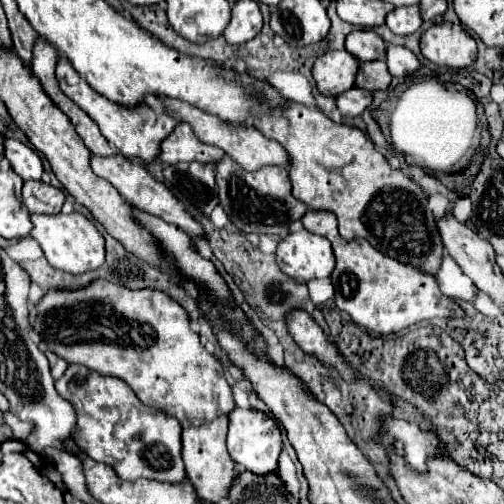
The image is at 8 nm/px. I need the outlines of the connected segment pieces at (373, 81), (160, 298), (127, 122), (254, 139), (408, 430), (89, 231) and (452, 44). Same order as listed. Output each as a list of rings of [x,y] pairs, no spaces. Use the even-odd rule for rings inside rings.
[[[368,61],[358,67],[356,85],[368,91],[378,91],[378,89],[386,89],[390,85],[390,79],[392,77],[384,61]]]
[[[98,279],[78,291],[48,291],[36,307],[36,313],[34,329],[58,357],[64,357],[68,363],[84,365],[100,375],[112,375],[126,381],[144,405],[176,417],[182,425],[182,459],[186,465],[186,477],[194,485],[198,497],[210,503],[226,499],[234,477],[238,477],[236,463],[226,451],[228,415],[236,407],[232,387],[224,377],[222,363],[202,347],[198,333],[190,327],[188,313],[176,301],[156,289],[132,291]],[[96,321],[106,321],[104,333],[102,325],[96,333]]]
[[[58,55],[58,65],[56,65],[56,77],[60,81],[60,89],[70,97],[76,105],[80,105],[90,119],[98,125],[100,133],[106,137],[106,141],[116,147],[124,157],[138,157],[146,163],[154,161],[160,151],[162,139],[166,139],[178,121],[166,113],[156,113],[150,109],[146,103],[138,105],[138,109],[122,109],[122,105],[114,105],[114,101],[106,101],[100,93],[96,93],[82,77],[78,77],[76,69],[70,65],[70,61],[64,55]]]
[[[162,97],[162,105],[164,105],[166,113],[174,113],[182,121],[190,123],[190,127],[194,129],[194,133],[196,133],[196,137],[200,141],[204,141],[208,145],[214,145],[214,147],[220,147],[224,153],[228,153],[230,157],[234,157],[234,161],[238,161],[248,171],[256,171],[256,169],[260,169],[264,165],[282,165],[282,167],[288,167],[288,155],[282,149],[282,145],[276,143],[274,139],[264,137],[254,125],[230,125],[230,123],[222,121],[218,115],[206,113],[204,109],[198,109],[198,107],[190,105],[190,103],[184,103],[184,101],[178,101],[178,99]]]
[[[390,413],[380,415],[380,433],[374,437],[374,441],[382,445],[386,453],[394,449],[394,441],[400,441],[404,445],[402,457],[406,465],[418,473],[424,473],[428,469],[426,461],[430,461],[430,457],[446,455],[438,433],[424,431],[416,423],[396,419]]]
[[[74,211],[70,215],[32,215],[32,223],[34,229],[30,231],[30,235],[38,241],[44,257],[52,267],[68,273],[86,273],[98,269],[104,263],[104,237],[96,229],[96,225],[82,213]]]
[[[454,23],[432,25],[422,33],[420,53],[442,67],[470,67],[476,61],[476,41]]]

